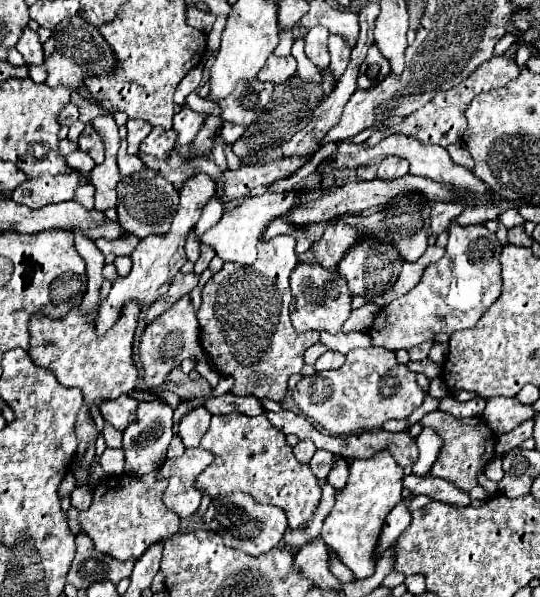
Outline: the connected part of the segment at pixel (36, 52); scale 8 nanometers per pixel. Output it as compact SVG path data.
M29 27L23 29L23 37L17 43L17 51L23 55L27 65L41 65L43 63L43 47L39 43L39 35Z

